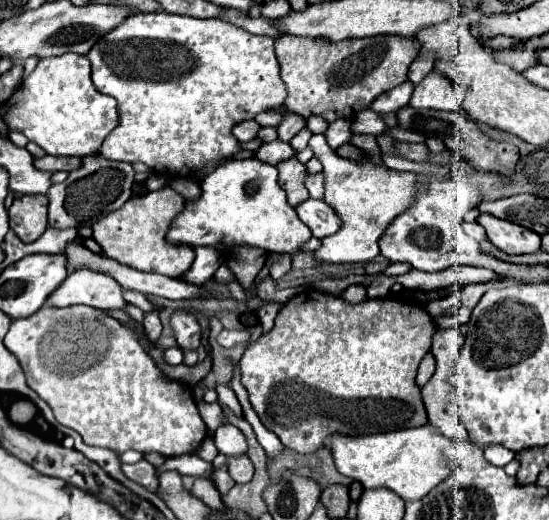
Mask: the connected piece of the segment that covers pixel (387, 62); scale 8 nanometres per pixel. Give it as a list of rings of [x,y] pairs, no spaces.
[[[284,35],[284,39],[276,39],[274,47],[280,63],[280,77],[288,87],[284,105],[304,119],[308,119],[312,113],[326,119],[342,119],[354,117],[380,93],[404,83],[408,79],[408,67],[420,49],[420,41],[414,37],[400,39],[398,35],[378,35],[368,39],[328,43],[324,39],[300,39],[296,35]]]

